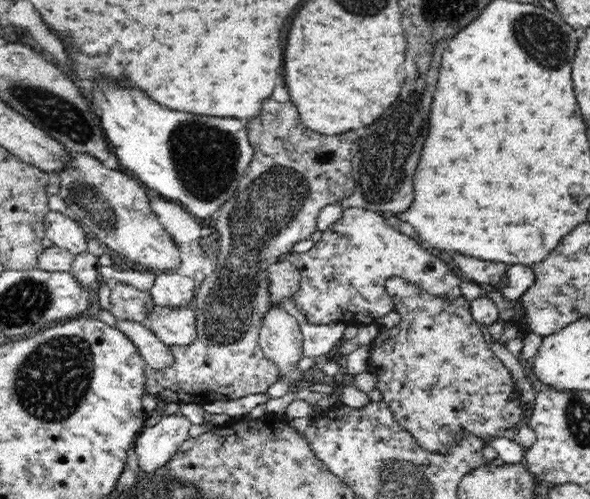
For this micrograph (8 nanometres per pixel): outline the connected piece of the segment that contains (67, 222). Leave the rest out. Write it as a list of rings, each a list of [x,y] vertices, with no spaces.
[[[48,210],[44,216],[45,237],[58,246],[70,251],[75,256],[87,251],[86,241],[89,233],[84,233],[76,224],[76,219],[58,211]]]

